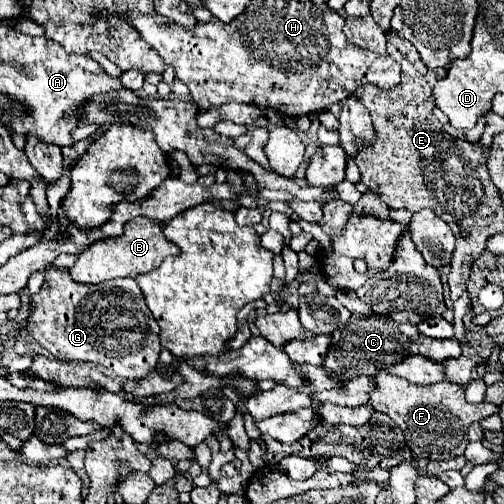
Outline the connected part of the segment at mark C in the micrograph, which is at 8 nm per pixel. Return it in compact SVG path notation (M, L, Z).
M352 315L346 325L340 325L332 333L332 345L330 353L326 357L324 369L330 369L334 373L346 373L346 381L356 379L358 375L374 375L380 369L386 369L392 363L402 361L406 355L420 353L430 357L432 361L444 361L450 357L462 355L462 343L456 339L430 339L422 337L414 325L396 325L396 321L390 321L390 317L382 315Z

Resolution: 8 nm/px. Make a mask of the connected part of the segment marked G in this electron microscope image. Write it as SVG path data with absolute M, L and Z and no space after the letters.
M48 267L38 295L30 295L30 335L60 361L90 361L122 379L144 377L158 365L160 327L132 277L96 285L72 281L68 269Z

